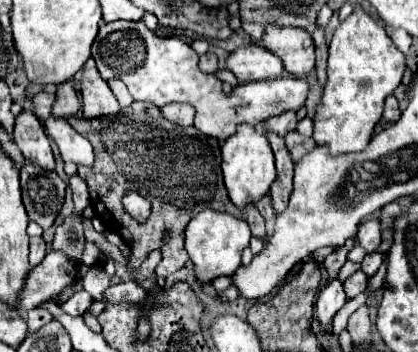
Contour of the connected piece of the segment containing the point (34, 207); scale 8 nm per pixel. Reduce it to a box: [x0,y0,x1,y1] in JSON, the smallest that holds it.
[20,163,66,229]

